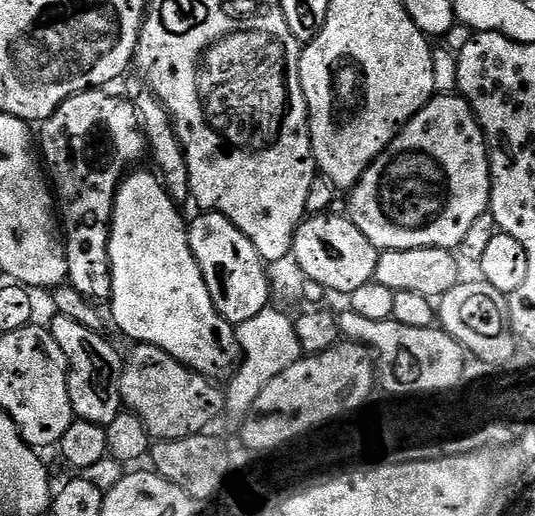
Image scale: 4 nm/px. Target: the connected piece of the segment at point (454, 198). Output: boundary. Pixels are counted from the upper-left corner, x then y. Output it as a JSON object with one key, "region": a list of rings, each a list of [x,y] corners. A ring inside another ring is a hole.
{"region":[[[435,95],[392,139],[382,156],[349,190],[350,221],[379,249],[457,250],[472,223],[490,207],[490,154],[486,136],[469,103],[460,95]]]}

